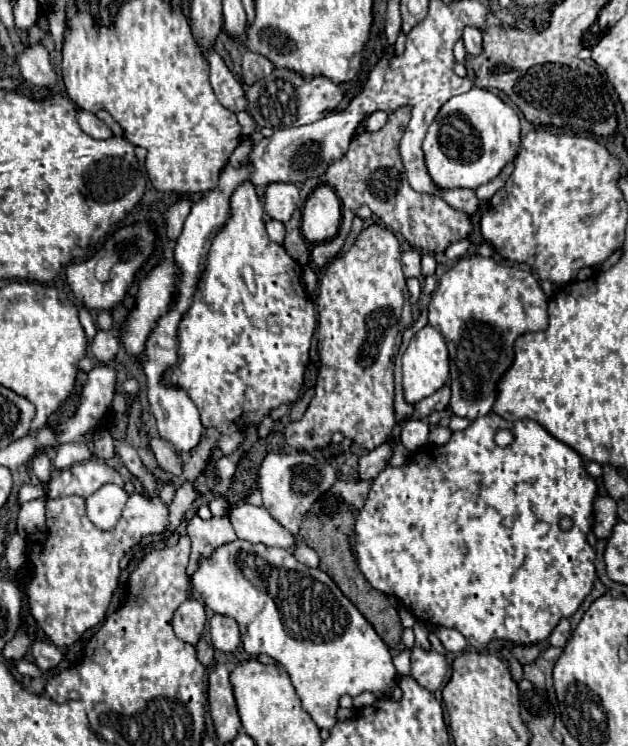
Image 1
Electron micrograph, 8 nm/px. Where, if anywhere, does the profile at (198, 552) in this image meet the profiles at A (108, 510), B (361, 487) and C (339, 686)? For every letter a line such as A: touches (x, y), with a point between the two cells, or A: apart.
A: apart
B: apart
C: touches (210, 554)

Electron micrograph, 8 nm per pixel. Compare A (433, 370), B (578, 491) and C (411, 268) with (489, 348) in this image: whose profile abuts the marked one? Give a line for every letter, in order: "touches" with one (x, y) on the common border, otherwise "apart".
A: touches (446, 347)
B: touches (482, 416)
C: apart

